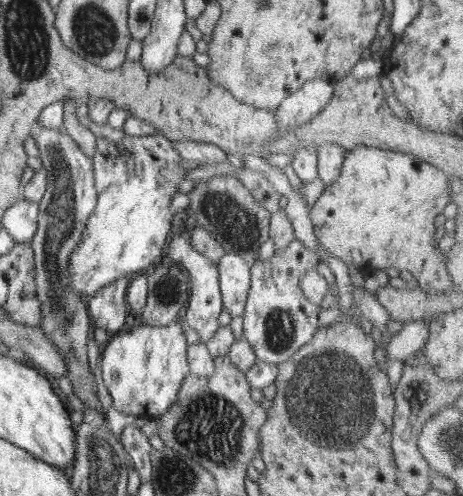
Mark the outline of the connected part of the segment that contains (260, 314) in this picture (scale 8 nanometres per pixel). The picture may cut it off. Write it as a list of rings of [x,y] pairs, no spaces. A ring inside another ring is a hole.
[[[295,238],[282,253],[274,254],[266,261],[256,259],[251,263],[251,286],[242,315],[243,338],[252,347],[258,360],[284,365],[285,361],[314,338],[318,328],[325,327],[325,323],[333,323],[338,317],[338,310],[331,311],[313,304],[301,290],[300,279],[318,265],[317,261],[317,255],[310,253]]]

